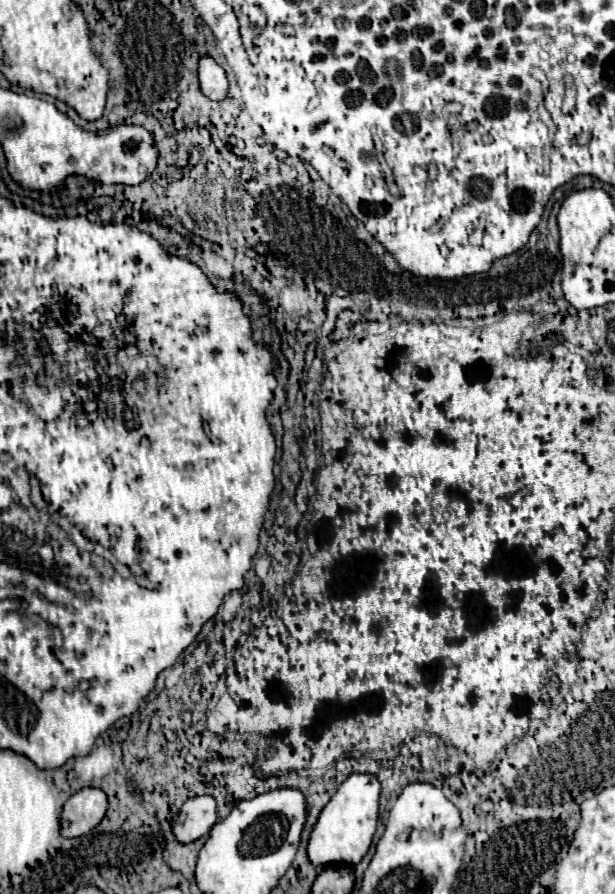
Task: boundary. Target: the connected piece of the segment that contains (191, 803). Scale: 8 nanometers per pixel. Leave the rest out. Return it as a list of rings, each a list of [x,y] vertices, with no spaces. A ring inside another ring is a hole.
[[[196,796],[182,804],[180,812],[172,820],[172,832],[176,842],[190,844],[208,834],[216,824],[216,802],[210,796]]]

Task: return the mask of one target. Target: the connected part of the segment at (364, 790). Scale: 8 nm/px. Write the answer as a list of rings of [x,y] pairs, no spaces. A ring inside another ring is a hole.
[[[352,774],[342,782],[342,786],[336,790],[336,794],[320,812],[318,822],[310,832],[308,860],[314,866],[318,868],[338,866],[338,864],[354,866],[362,860],[376,832],[378,794],[380,794],[380,782],[370,774]]]

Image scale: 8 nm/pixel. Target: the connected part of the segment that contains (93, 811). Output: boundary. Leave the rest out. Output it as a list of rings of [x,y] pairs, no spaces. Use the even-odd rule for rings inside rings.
[[[82,788],[68,798],[60,812],[60,836],[80,838],[88,834],[106,814],[106,794],[98,788]]]

